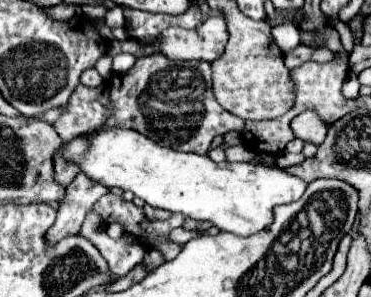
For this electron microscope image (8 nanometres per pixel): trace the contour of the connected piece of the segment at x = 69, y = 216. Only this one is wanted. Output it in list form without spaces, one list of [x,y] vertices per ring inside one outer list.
[[[80,172],[70,186],[66,188],[66,198],[58,208],[56,222],[46,232],[48,244],[56,244],[66,236],[74,236],[80,232],[80,226],[84,222],[84,216],[92,210],[96,200],[104,194],[108,194],[110,188],[102,186],[100,182],[94,182],[84,172]]]

